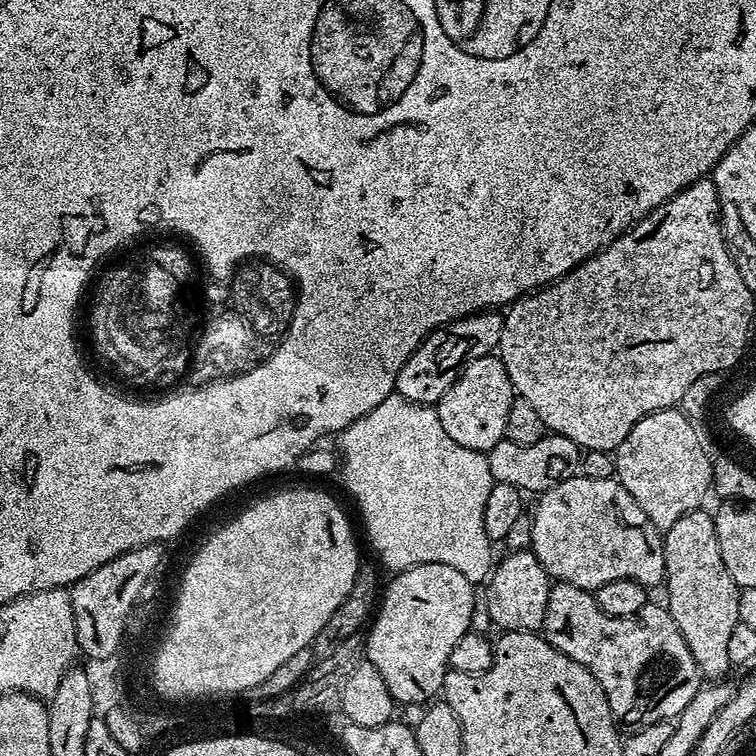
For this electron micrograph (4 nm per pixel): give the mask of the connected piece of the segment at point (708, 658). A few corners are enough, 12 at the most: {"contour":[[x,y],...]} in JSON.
{"contour":[[711,511],[664,538],[666,607],[701,677],[733,667],[740,589]]}

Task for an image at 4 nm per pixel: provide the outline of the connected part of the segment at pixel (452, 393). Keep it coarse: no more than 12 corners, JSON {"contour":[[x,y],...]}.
{"contour":[[499,355],[474,358],[434,405],[454,442],[487,453],[514,399]]}

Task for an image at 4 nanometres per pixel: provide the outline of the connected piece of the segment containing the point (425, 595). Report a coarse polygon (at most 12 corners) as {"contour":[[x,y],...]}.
{"contour":[[454,566],[391,579],[366,660],[397,705],[441,695],[477,589]]}

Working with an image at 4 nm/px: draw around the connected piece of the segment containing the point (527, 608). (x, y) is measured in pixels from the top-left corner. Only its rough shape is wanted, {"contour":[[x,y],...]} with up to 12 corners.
{"contour":[[531,550],[508,552],[487,581],[505,632],[543,629],[550,577]]}

